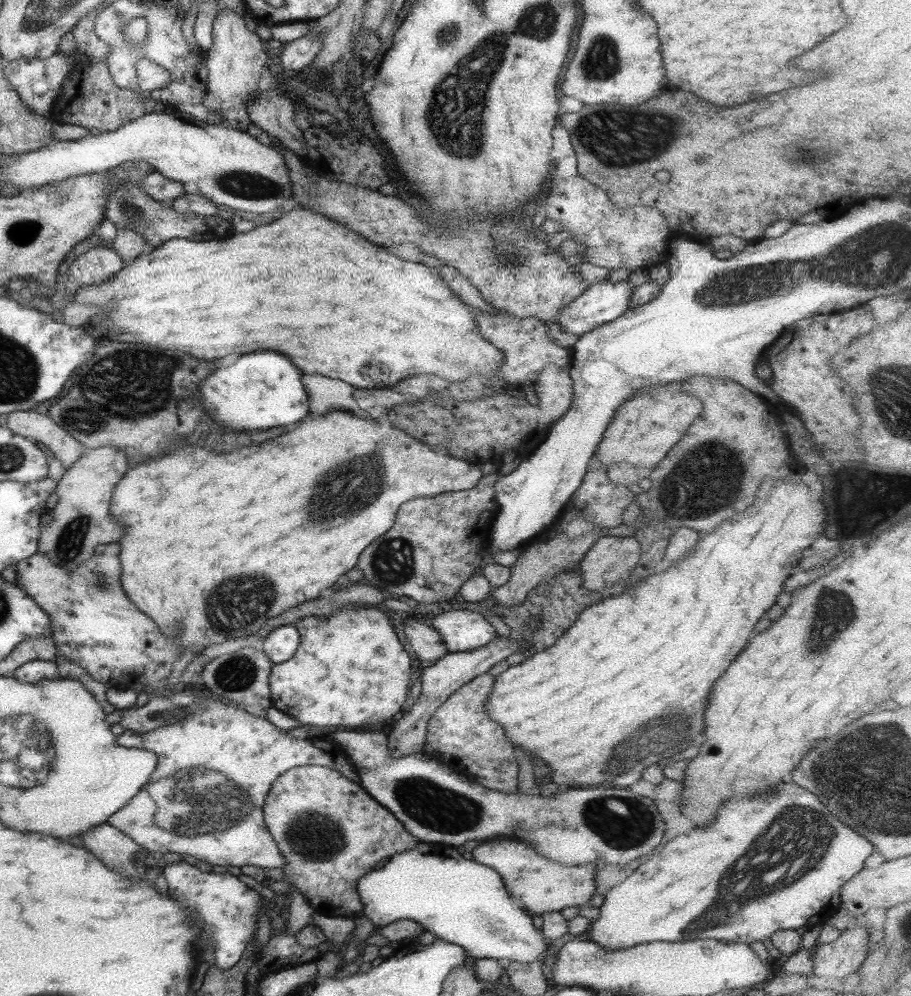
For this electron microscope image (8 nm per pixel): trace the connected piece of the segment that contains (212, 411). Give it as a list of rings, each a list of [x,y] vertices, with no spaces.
[[[253,352],[239,356],[237,362],[225,368],[217,368],[205,380],[199,380],[200,400],[205,413],[213,417],[213,421],[221,422],[223,426],[239,430],[265,430],[271,426],[285,426],[301,420],[307,412],[307,396],[301,385],[301,372],[293,368],[289,358],[281,356],[279,352]]]

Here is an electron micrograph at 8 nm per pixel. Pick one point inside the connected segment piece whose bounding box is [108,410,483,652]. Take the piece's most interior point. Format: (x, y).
(284, 518)

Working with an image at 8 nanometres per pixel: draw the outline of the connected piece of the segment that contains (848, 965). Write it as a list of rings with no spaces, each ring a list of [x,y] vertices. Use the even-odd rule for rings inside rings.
[[[855,926],[851,929],[846,928],[841,930],[839,936],[835,938],[836,940],[829,945],[817,945],[817,950],[815,950],[815,954],[812,955],[813,958],[811,959],[813,974],[815,976],[843,978],[847,974],[854,973],[866,959],[868,938],[869,931],[867,932],[866,927]]]

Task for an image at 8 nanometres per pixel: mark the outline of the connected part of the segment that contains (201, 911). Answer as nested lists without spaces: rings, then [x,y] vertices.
[[[185,862],[165,864],[162,872],[161,879],[167,883],[167,892],[171,896],[177,896],[175,901],[189,911],[187,917],[195,919],[195,925],[199,931],[197,956],[203,956],[205,945],[209,943],[209,940],[213,940],[214,965],[219,970],[231,968],[241,959],[247,943],[255,936],[253,928],[257,926],[258,907],[266,906],[269,900],[263,900],[265,896],[257,894],[253,888],[247,888],[235,876],[219,874],[219,872],[201,872],[195,866],[189,866]]]

